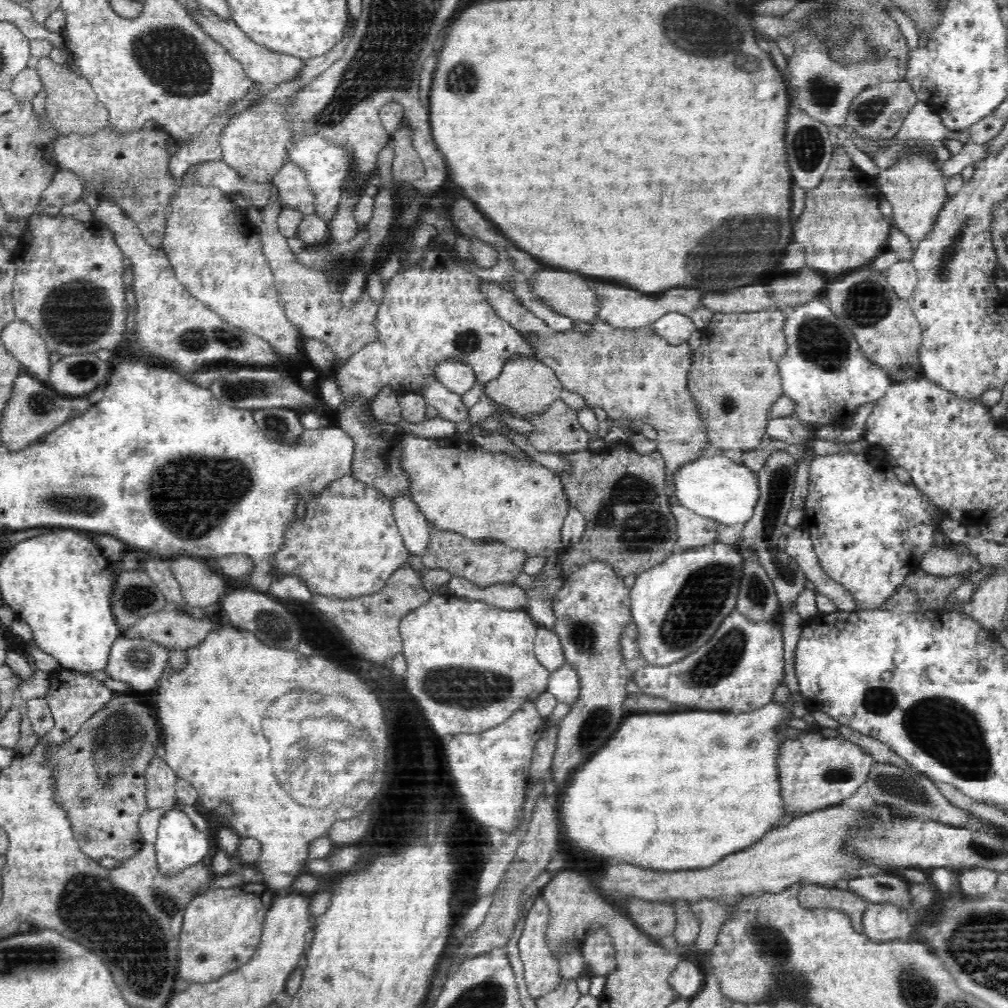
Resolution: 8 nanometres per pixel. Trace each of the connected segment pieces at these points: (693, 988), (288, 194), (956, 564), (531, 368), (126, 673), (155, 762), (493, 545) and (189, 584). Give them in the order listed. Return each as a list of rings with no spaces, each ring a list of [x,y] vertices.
[[[686,958],[673,970],[670,982],[676,995],[690,999],[703,989],[706,979],[698,963]]]
[[[287,155],[284,166],[278,170],[272,182],[279,190],[281,204],[285,204],[288,208],[295,208],[302,214],[313,213],[314,191],[308,183],[308,171],[302,165],[298,165]]]
[[[949,546],[929,549],[920,562],[920,569],[934,576],[959,575],[964,571],[976,571],[980,568],[972,553],[956,553]]]
[[[514,356],[503,366],[502,372],[492,381],[485,383],[485,393],[490,400],[500,403],[508,409],[514,411],[516,415],[526,419],[534,413],[541,413],[548,410],[548,406],[555,400],[560,399],[563,390],[560,379],[551,368],[548,368],[536,357]]]
[[[123,634],[113,642],[104,670],[109,674],[110,679],[130,685],[132,693],[145,693],[157,686],[170,660],[170,652],[171,649],[153,644],[150,640],[141,640],[140,637],[130,638]]]
[[[154,758],[147,768],[147,807],[169,808],[177,805],[176,787],[179,777],[163,758]]]
[[[434,523],[429,526],[429,546],[421,554],[427,568],[444,569],[454,577],[464,577],[479,587],[490,585],[514,584],[514,578],[522,572],[522,566],[528,559],[527,552],[521,548],[506,546],[503,542],[492,540],[466,539],[463,534],[451,530],[440,530]]]
[[[182,556],[179,559],[169,559],[168,563],[174,578],[180,583],[184,604],[190,608],[211,606],[224,597],[227,578],[220,574],[217,569],[208,567],[206,563],[198,561],[195,557]]]

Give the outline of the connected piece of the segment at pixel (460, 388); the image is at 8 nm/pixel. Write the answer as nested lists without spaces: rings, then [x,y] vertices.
[[[446,359],[435,368],[436,380],[456,394],[463,395],[476,384],[474,369],[463,362]]]

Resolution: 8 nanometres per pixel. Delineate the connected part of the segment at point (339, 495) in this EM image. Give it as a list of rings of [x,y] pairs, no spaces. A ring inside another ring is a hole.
[[[351,474],[332,482],[309,500],[304,522],[293,520],[281,534],[282,546],[273,554],[273,575],[278,573],[298,574],[316,596],[336,597],[350,600],[382,590],[395,570],[405,566],[409,551],[393,516],[391,501],[375,487],[354,479]]]

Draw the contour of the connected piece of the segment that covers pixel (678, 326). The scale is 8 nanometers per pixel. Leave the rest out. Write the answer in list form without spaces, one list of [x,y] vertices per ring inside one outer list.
[[[678,311],[668,312],[668,314],[660,316],[652,325],[654,325],[654,331],[664,337],[671,345],[679,345],[688,341],[690,334],[697,330],[690,315]]]

